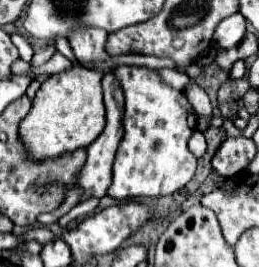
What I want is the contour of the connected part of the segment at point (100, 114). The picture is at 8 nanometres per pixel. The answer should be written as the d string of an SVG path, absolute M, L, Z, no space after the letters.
M57 38L55 46L57 51L73 62L73 66L68 72L48 76L46 82L42 82L36 98L32 100L32 110L20 124L20 136L24 138L28 150L34 154L32 158L52 158L62 152L90 146L106 126L106 108L100 88L102 72L81 66L67 39Z

